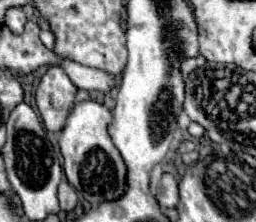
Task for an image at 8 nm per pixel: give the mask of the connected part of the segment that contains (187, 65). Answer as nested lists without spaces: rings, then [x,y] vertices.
[[[199,55],[195,58],[185,58],[182,59],[182,76],[187,77],[196,68],[204,67],[206,65],[206,59]]]

